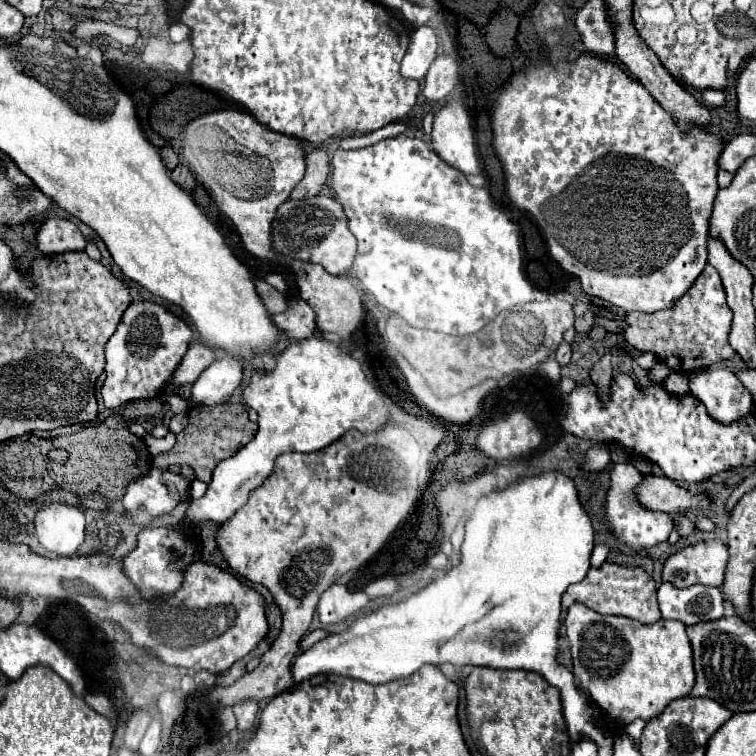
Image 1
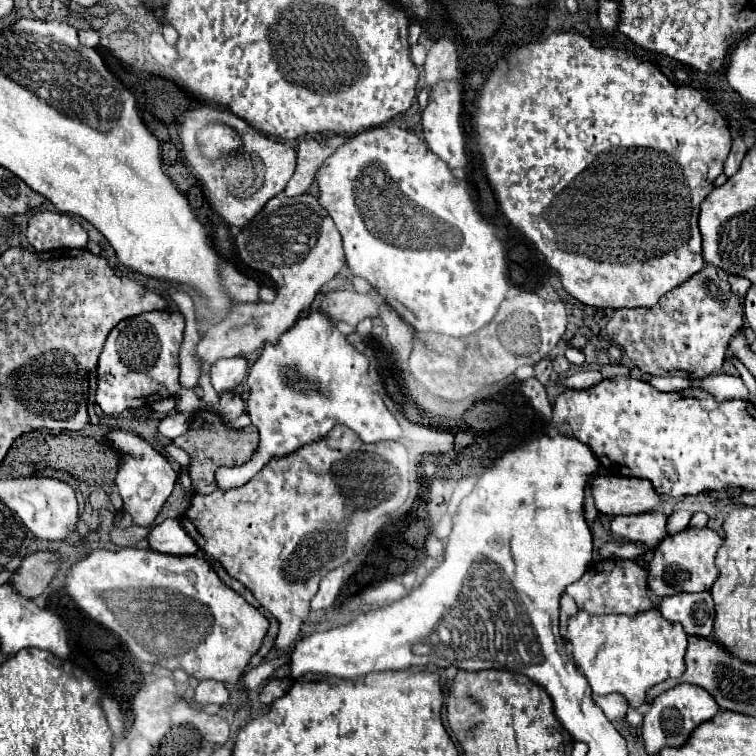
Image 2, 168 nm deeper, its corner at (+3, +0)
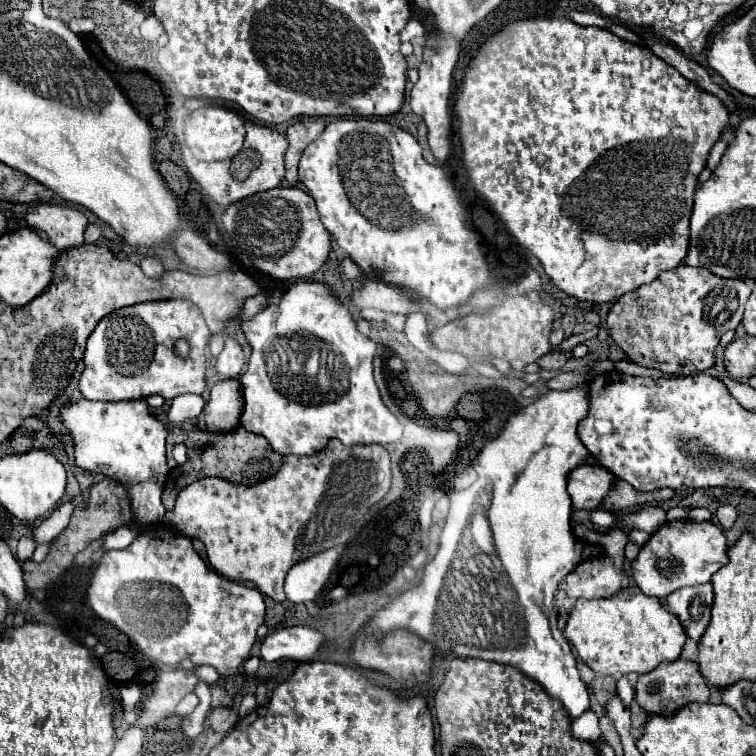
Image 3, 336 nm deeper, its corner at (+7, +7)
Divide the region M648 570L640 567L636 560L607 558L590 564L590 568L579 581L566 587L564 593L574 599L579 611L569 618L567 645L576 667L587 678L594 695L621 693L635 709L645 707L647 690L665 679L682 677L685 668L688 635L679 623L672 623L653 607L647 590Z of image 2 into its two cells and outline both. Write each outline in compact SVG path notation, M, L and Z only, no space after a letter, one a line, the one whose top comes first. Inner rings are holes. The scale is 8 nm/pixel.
M607 558L590 564L590 568L579 581L566 587L564 593L574 599L579 610L587 611L592 615L624 614L635 615L653 607L647 590L648 570L640 567L636 560Z
M658 608L641 611L635 615L603 614L592 615L587 611L579 610L568 620L567 645L576 667L587 678L594 695L609 695L621 693L629 700L629 706L635 709L645 707L647 690L665 679L682 677L685 668L688 635L679 623L672 623L660 615Z

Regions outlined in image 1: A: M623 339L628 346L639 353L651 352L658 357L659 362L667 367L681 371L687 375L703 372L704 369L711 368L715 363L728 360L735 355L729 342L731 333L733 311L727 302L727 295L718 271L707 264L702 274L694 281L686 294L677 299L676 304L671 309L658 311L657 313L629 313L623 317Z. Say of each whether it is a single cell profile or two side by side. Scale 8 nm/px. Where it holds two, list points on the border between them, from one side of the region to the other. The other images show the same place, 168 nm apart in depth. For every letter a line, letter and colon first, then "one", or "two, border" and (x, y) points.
A: one

